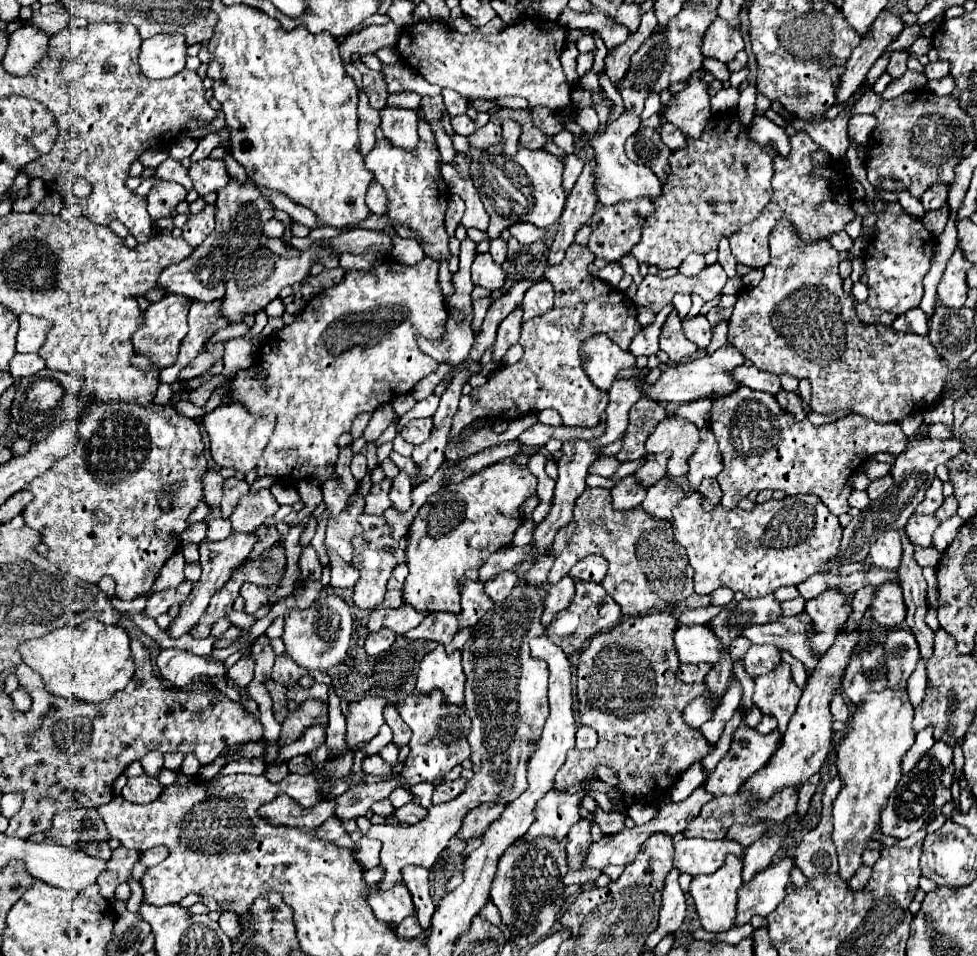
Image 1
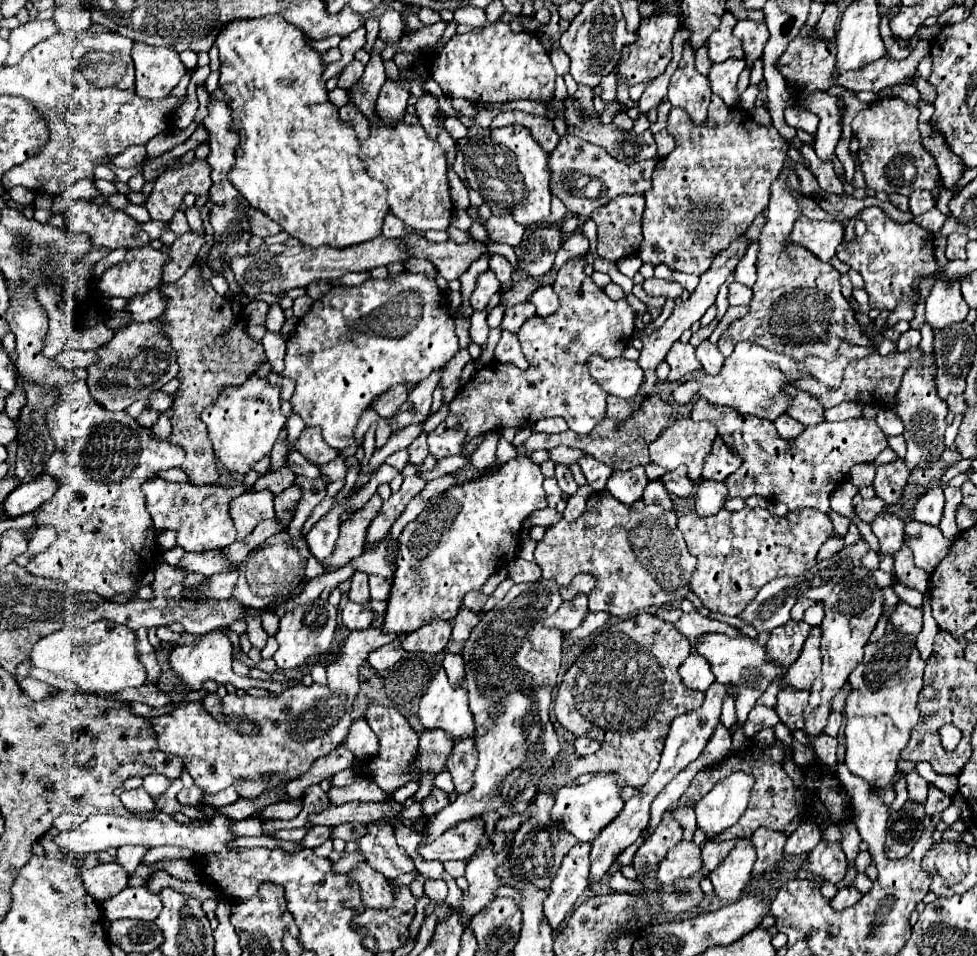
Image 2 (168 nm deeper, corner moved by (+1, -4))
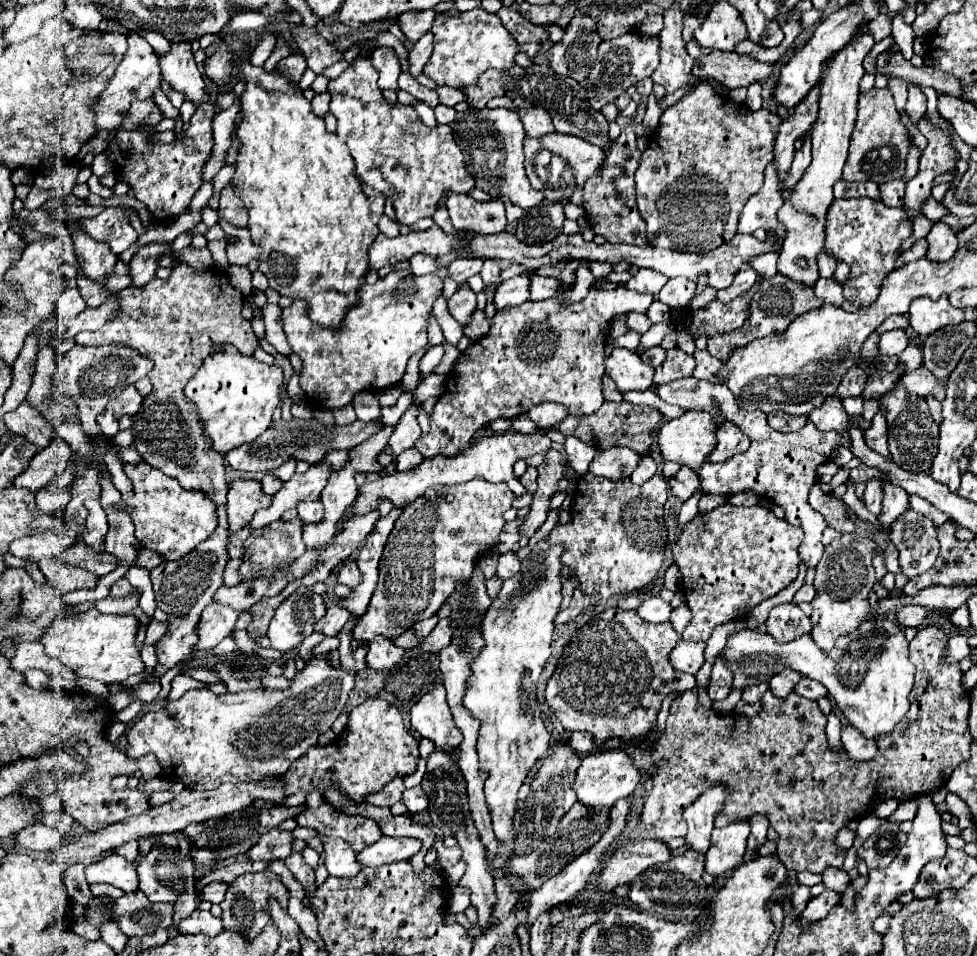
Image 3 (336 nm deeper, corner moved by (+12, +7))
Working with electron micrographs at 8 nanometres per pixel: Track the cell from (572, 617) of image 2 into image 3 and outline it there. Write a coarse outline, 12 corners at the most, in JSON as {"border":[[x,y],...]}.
{"border":[[580,589],[568,609],[556,615],[554,623],[568,623],[590,607],[588,597]]}

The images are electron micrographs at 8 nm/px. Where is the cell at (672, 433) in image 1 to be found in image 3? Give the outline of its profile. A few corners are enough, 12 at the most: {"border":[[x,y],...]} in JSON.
{"border":[[688,411],[656,431],[664,461],[700,469],[716,421]]}

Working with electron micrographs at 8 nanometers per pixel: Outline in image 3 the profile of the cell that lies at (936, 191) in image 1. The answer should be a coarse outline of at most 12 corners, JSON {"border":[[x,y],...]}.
{"border":[[904,179],[880,185],[882,203],[904,205]]}

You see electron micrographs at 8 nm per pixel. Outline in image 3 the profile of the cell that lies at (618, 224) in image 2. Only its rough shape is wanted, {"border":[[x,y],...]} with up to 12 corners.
{"border":[[622,129],[584,185],[586,219],[610,243],[648,245],[636,209],[636,133]]}

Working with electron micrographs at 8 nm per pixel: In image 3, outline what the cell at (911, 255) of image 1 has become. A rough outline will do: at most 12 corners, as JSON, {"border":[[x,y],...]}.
{"border":[[836,199],[826,251],[850,265],[844,297],[868,307],[912,237],[904,209]]}

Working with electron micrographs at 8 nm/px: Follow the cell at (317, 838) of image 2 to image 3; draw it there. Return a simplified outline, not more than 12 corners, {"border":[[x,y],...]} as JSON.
{"border":[[292,831],[264,833],[246,855],[250,861],[284,861]]}

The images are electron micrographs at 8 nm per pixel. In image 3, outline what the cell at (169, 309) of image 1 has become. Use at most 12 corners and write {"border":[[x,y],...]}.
{"border":[[74,345],[54,385],[76,403],[84,431],[152,361],[128,345]]}

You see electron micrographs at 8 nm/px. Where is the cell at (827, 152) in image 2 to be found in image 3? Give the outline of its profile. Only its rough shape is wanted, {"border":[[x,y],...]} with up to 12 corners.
{"border":[[810,131],[794,155],[782,189],[796,185],[810,165]]}

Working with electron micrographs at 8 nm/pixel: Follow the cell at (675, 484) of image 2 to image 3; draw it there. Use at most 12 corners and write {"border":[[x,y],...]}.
{"border":[[688,467],[668,479],[676,497],[686,501],[700,479]]}

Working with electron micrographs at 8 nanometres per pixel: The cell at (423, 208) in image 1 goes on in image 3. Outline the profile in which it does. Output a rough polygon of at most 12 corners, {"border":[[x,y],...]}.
{"border":[[368,55],[328,83],[356,177],[396,219],[474,177],[450,125],[388,103]]}

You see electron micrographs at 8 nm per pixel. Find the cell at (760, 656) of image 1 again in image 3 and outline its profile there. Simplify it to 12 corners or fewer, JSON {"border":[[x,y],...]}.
{"border":[[794,603],[776,605],[766,631],[788,643],[810,633],[810,619]]}

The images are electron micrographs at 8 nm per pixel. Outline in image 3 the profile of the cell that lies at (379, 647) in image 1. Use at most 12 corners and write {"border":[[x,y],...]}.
{"border":[[374,637],[366,663],[380,671],[394,667],[404,655],[388,637]]}

